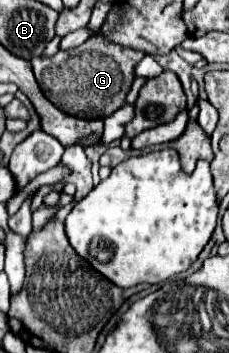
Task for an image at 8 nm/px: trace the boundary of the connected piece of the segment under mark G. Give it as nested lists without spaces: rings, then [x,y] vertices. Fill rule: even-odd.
[[[91,37],[75,49],[57,51],[51,57],[35,57],[31,61],[35,79],[43,95],[61,111],[75,117],[109,117],[115,113],[127,97],[127,91],[133,83],[135,63],[145,53],[121,47],[105,37]]]

